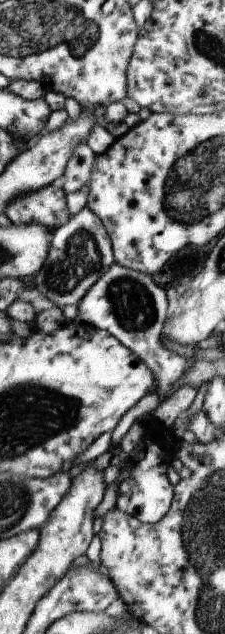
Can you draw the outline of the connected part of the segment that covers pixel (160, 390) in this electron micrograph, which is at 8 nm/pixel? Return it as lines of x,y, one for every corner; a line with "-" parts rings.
112,263
110,268
86,290
77,304
77,312
72,322
84,322
109,332
122,346
129,348
152,372
154,391
167,399
170,384
176,382
191,362
184,356
163,348
159,342
164,318
166,318
167,300
165,290
158,287
150,276
119,264

